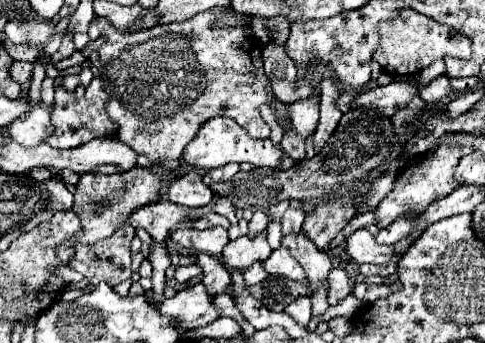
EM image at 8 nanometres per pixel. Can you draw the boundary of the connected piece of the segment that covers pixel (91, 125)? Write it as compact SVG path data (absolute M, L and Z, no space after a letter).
M94 77L90 81L90 85L84 89L82 97L76 97L74 91L66 91L62 85L58 85L54 105L50 109L52 125L56 127L56 133L46 143L56 149L74 149L78 145L84 145L86 141L96 139L96 137L100 137L100 139L114 137L116 127L114 127L114 121L106 113L106 101L108 101L108 95L104 91L104 81L100 77Z

